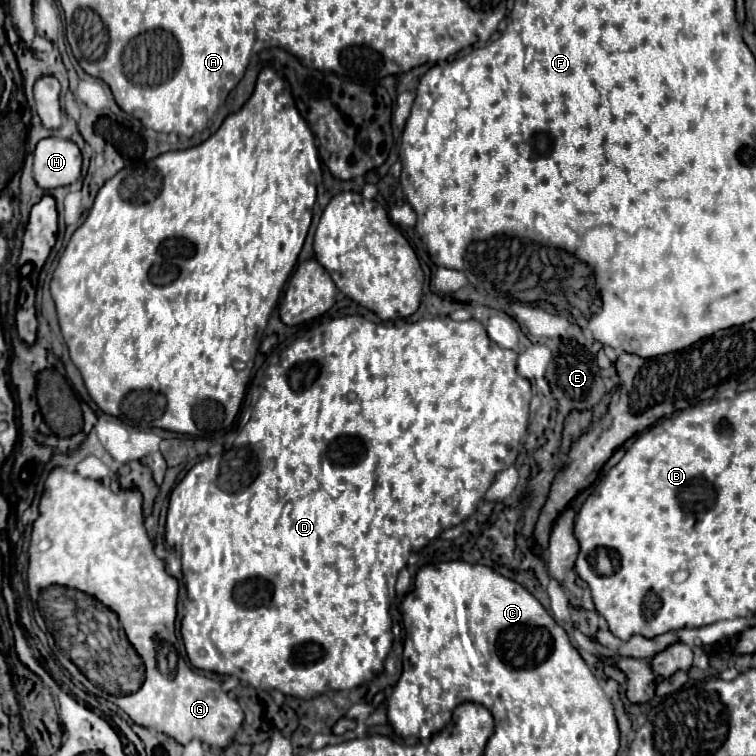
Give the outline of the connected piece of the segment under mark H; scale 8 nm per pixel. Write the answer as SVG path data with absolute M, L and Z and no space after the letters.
M48 137L34 149L34 179L42 189L72 185L82 171L82 153L76 143Z

